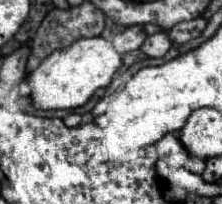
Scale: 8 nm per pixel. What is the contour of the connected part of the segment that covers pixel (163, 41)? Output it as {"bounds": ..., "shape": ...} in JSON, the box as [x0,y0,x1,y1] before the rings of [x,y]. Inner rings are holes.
{"bounds":[141,31,171,57],"shape":[[[161,31],[161,33],[155,33],[155,35],[149,35],[141,47],[141,51],[147,55],[147,57],[163,57],[169,47],[171,47],[171,39],[167,35],[167,31]]]}

